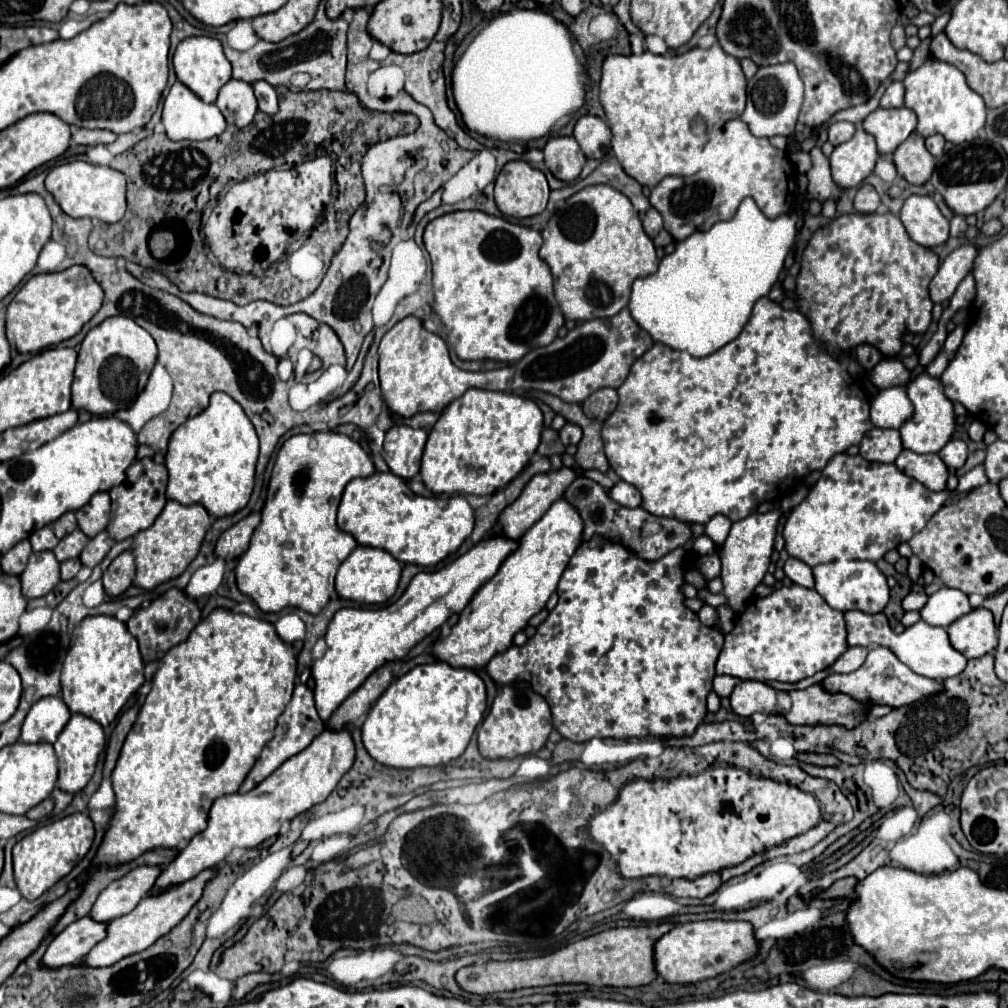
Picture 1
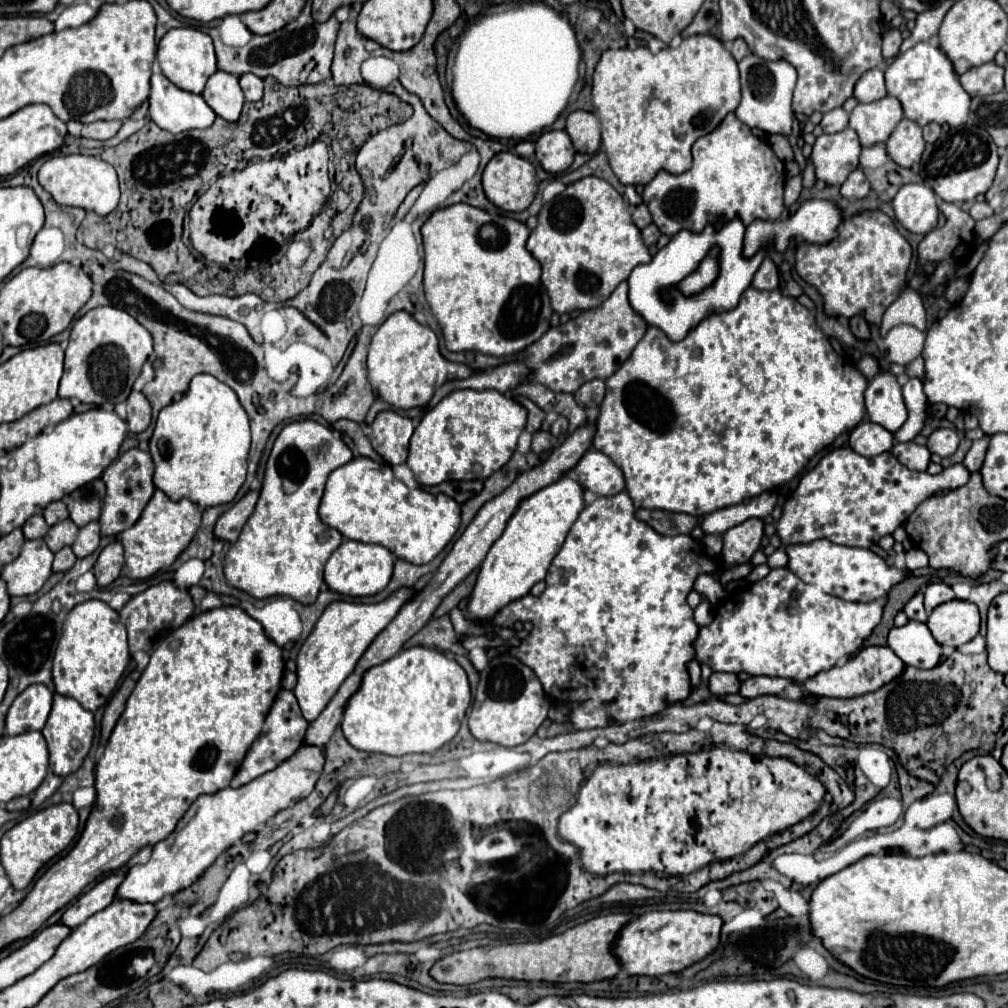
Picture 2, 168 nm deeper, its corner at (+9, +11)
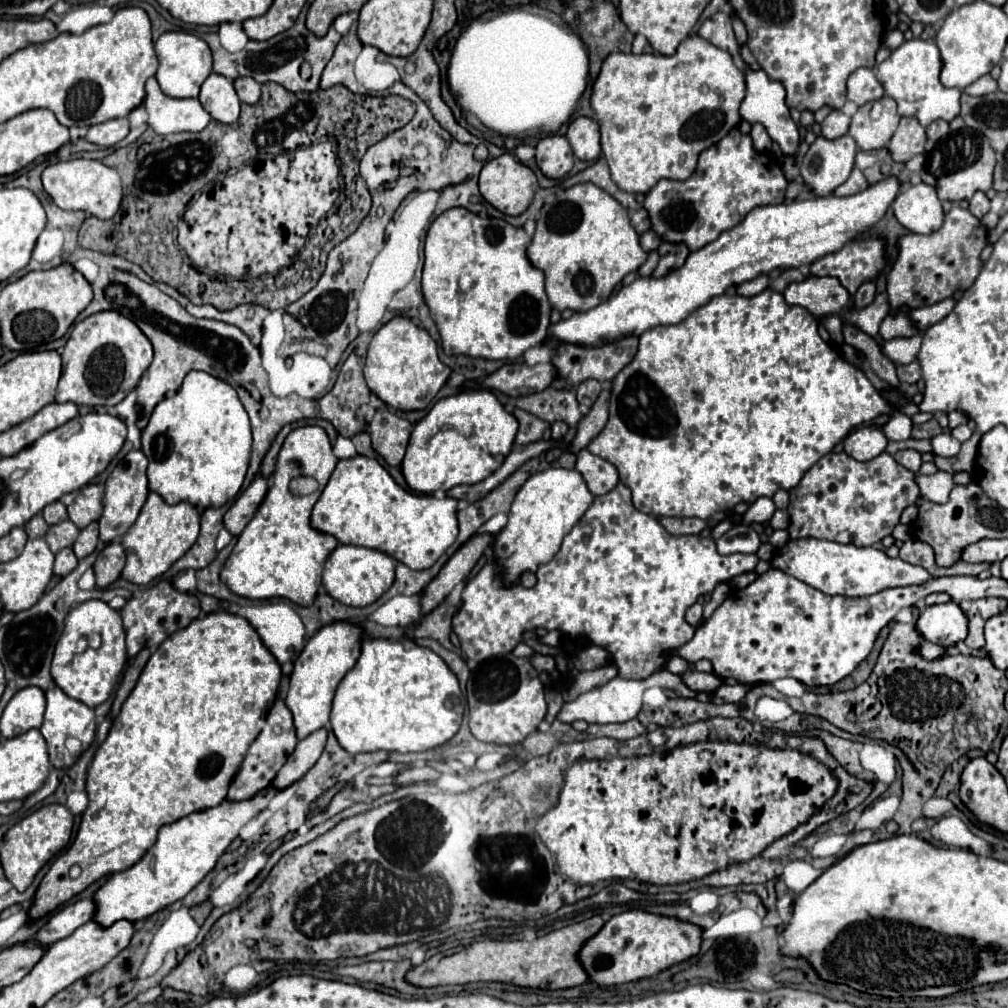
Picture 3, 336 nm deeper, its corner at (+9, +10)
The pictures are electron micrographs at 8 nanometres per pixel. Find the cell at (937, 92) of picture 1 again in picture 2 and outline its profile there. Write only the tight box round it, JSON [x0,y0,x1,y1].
[884,43,970,127]

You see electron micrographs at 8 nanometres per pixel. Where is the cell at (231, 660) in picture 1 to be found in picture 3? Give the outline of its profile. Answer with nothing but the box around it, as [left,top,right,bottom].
[28,610,280,922]

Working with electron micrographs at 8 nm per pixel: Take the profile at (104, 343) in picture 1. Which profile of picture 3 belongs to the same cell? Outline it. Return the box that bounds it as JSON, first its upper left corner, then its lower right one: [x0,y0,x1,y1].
[56,310,152,406]

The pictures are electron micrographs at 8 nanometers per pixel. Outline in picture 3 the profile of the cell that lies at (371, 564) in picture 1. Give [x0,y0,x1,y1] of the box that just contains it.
[322,544,396,606]

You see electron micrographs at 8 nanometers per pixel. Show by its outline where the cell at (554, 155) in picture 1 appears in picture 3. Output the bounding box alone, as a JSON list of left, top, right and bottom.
[536,136,574,178]

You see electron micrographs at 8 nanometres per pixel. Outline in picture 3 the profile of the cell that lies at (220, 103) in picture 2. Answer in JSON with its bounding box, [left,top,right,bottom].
[198,74,240,124]

